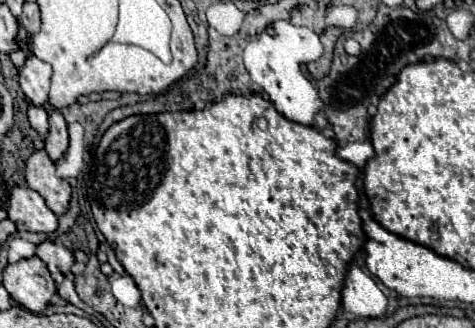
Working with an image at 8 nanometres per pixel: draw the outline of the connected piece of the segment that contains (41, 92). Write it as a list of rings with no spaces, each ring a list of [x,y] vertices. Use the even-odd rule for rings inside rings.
[[[29,55],[23,67],[17,71],[21,91],[31,99],[33,105],[43,105],[49,95],[49,79],[51,79],[51,65]]]

